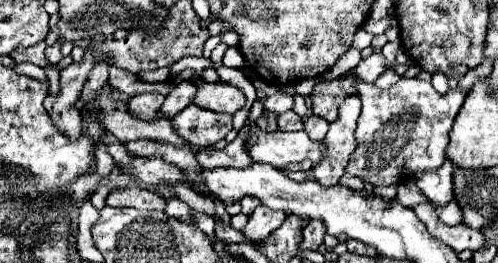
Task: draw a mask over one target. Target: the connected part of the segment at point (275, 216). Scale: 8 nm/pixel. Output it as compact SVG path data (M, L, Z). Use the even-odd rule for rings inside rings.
M258 205L254 209L254 213L250 215L248 225L242 229L244 235L252 241L262 241L264 237L268 237L274 229L278 229L282 223L286 221L286 213L284 211L268 211L266 205Z

